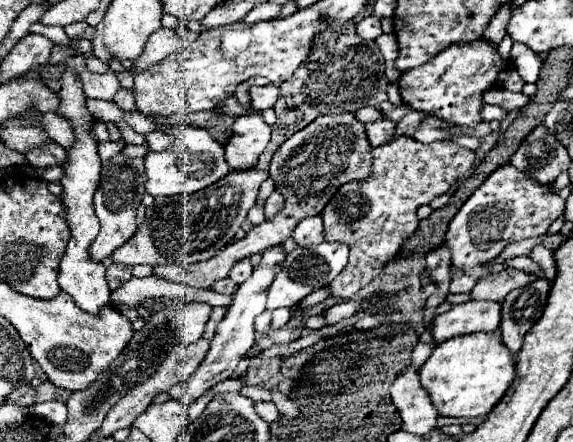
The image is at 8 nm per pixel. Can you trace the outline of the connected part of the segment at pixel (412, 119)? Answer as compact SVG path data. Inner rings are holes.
M409 112L403 120L401 120L401 124L397 124L397 128L395 128L395 136L391 138L391 140L395 140L395 138L399 138L399 136L403 136L403 134L411 134L413 130L415 130L415 126L419 124L419 122L423 122L425 118L429 118L431 114L423 114L423 112Z

